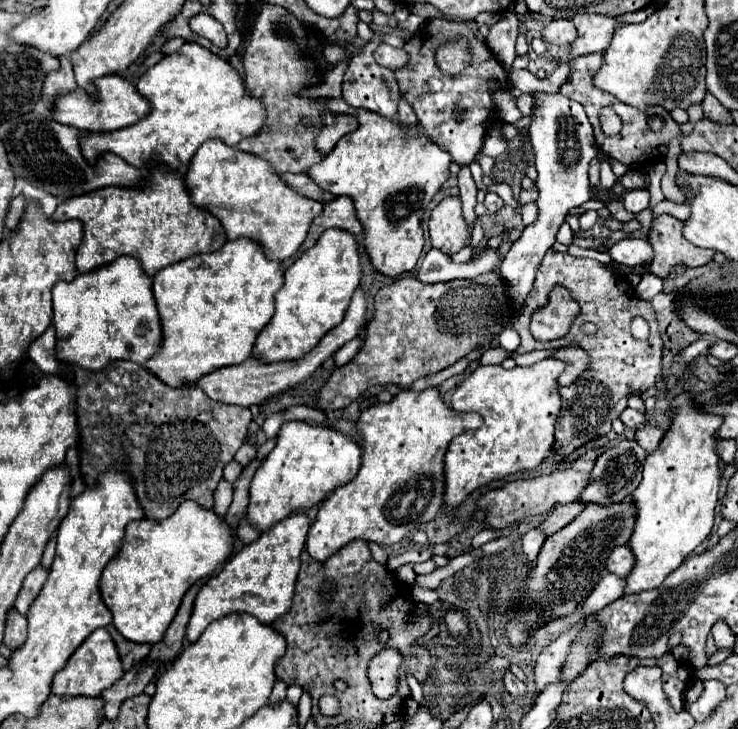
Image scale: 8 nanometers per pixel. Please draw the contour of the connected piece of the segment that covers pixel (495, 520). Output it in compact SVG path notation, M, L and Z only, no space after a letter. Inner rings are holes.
M603 449L587 451L581 459L577 459L565 471L555 471L551 475L541 475L541 477L535 477L535 479L513 481L513 483L507 483L505 487L501 487L501 489L493 489L493 491L485 493L479 499L479 507L489 511L487 523L491 527L497 527L497 529L509 527L509 525L513 525L523 518L549 511L557 504L567 504L577 500L583 491L583 487L587 487L587 475L591 473L591 467L593 467L593 463L595 463L595 459L601 451Z

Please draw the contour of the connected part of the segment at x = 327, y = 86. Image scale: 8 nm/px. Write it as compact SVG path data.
M347 61L339 63L337 67L327 73L327 81L321 86L310 87L301 92L302 96L310 98L340 98L341 97L341 79L347 69Z

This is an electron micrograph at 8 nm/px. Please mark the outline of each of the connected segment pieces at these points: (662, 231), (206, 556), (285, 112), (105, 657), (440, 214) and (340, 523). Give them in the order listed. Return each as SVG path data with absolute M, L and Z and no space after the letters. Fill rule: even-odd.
M659 215L653 219L649 243L655 251L655 259L649 267L649 273L661 279L669 277L677 265L701 267L713 259L711 249L695 247L683 237L681 221L673 215Z
M183 501L179 509L163 521L151 521L151 519L131 521L125 529L125 537L117 555L113 557L113 561L107 563L99 581L99 591L103 603L113 615L115 629L127 641L155 645L167 631L171 619L175 617L185 591L197 579L211 575L217 569L217 565L225 563L231 557L233 545L235 535L233 529L229 529L229 525L225 523L225 519L217 517L213 511L203 511L199 505L195 505L195 501Z
M265 3L261 7L261 13L255 19L253 33L245 47L243 67L247 73L245 87L251 97L257 97L263 103L267 117L265 117L263 127L255 135L243 139L237 145L237 149L269 161L275 173L285 173L285 171L307 173L307 167L311 167L313 163L319 163L323 159L323 155L319 151L315 151L313 139L321 131L319 113L329 111L329 109L325 105L325 99L299 97L301 87L309 87L309 75L311 75L311 71L305 67L303 51L305 51L303 25L291 13L287 13L287 9ZM277 23L283 23L289 27L287 37L277 33ZM301 115L309 117L315 125L305 127L301 123Z
M97 629L83 641L83 645L71 655L67 665L55 675L53 693L63 699L79 697L79 695L81 697L101 697L101 693L109 689L115 683L115 679L119 679L119 675L123 675L123 667L117 655L117 647L111 635L107 633L107 629Z
M445 197L431 213L429 233L433 247L453 255L465 247L469 237L467 223L461 215L461 199L459 197Z
M437 387L421 393L397 393L391 403L377 403L367 407L357 419L357 433L363 439L363 465L359 469L359 475L351 483L347 483L347 487L335 491L319 507L315 523L307 535L307 553L319 563L325 563L333 553L337 553L355 539L369 539L379 545L393 545L399 543L403 537L415 533L419 525L429 523L443 507L443 457L447 445L453 437L465 431L473 431L481 425L481 415L453 411L443 401Z

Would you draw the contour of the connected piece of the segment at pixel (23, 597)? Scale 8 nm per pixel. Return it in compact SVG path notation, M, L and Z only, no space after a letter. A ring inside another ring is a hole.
M39 565L39 567L35 567L35 569L25 577L23 587L21 587L21 591L19 591L19 595L17 595L17 601L15 601L15 609L17 609L19 613L23 613L23 615L27 613L31 601L39 595L39 591L41 591L41 587L43 587L47 575L49 575L49 571L47 571L43 565Z

